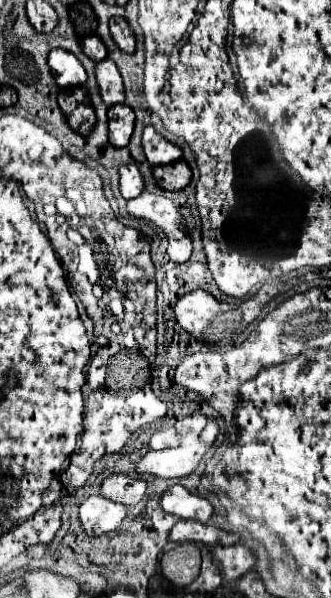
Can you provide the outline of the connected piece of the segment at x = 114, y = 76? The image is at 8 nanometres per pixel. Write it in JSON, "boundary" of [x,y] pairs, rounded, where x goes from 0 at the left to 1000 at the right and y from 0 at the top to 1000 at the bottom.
{"boundary":[[[317,97],[317,100],[293,104],[293,110],[287,110],[287,127],[293,127],[299,161],[311,164],[317,174],[366,174],[366,171],[378,167],[366,124],[360,124],[360,117],[353,117],[353,110],[341,107],[335,97]]]}

